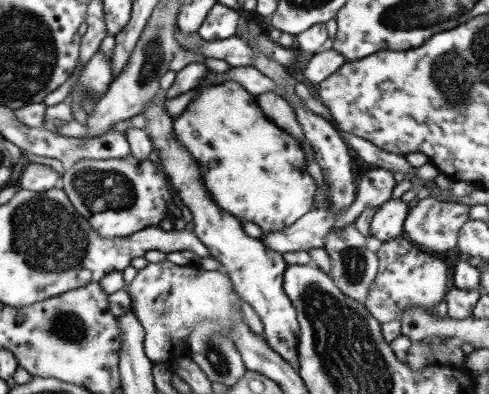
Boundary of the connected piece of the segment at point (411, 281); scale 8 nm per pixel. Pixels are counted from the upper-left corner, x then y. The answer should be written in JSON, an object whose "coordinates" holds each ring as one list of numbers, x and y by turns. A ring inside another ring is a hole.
{"coordinates":[[402,237,382,243,378,257,378,272,369,287,365,308,381,323,401,319,405,309,411,307,430,307,445,299,450,277,450,265,442,259,432,257,429,253,420,251,410,241]]}

